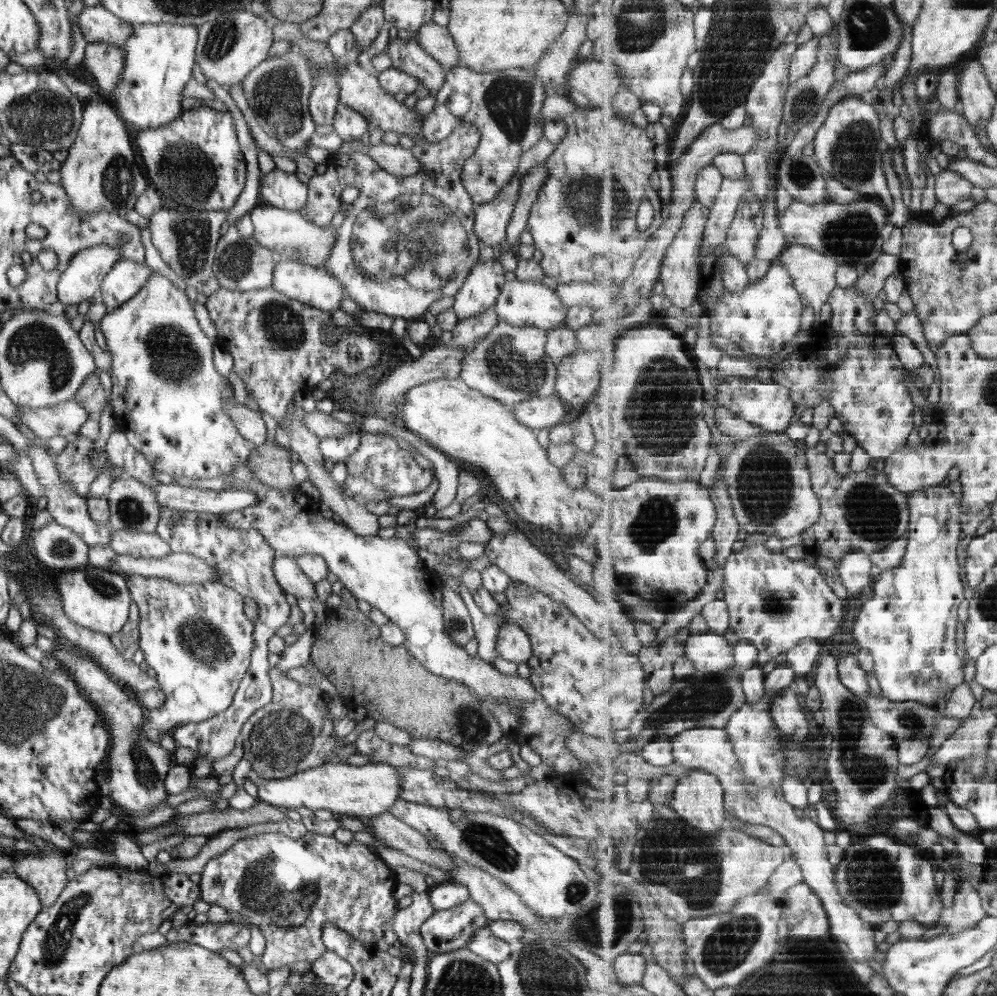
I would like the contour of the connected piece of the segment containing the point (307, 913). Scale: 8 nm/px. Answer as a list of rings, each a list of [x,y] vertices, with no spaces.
[[[312,832],[306,833],[300,840],[293,840],[285,834],[257,834],[246,839],[238,840],[232,848],[228,848],[224,854],[220,854],[211,858],[204,866],[204,871],[201,872],[201,880],[199,882],[199,889],[201,890],[201,899],[208,902],[213,909],[217,907],[220,911],[226,908],[229,912],[239,912],[250,921],[251,924],[258,926],[266,939],[266,947],[263,953],[263,962],[268,969],[276,970],[281,966],[288,965],[291,962],[298,960],[307,960],[311,964],[318,960],[326,951],[326,945],[322,942],[322,927],[326,921],[334,923],[336,928],[344,930],[352,936],[354,940],[366,943],[367,945],[380,940],[384,934],[384,924],[389,922],[395,914],[397,908],[397,900],[394,899],[394,889],[398,882],[396,881],[393,870],[382,860],[378,854],[370,848],[352,840],[349,844],[341,844],[333,836],[326,836],[322,834],[314,834]]]

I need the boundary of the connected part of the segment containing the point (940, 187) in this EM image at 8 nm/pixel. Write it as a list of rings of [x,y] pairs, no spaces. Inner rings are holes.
[[[949,168],[942,170],[935,179],[939,199],[950,208],[961,200],[972,198],[974,188],[977,187],[972,180]]]

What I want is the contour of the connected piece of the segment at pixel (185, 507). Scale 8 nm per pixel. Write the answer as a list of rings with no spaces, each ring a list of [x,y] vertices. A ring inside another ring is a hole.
[[[160,483],[155,488],[155,499],[160,506],[172,510],[205,512],[222,515],[229,512],[244,512],[246,507],[259,501],[249,490],[233,488],[212,490]]]

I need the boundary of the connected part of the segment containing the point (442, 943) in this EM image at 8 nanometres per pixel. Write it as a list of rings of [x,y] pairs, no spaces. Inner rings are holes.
[[[472,899],[448,910],[434,911],[420,927],[420,934],[430,955],[464,948],[474,933],[488,926],[489,918]]]

